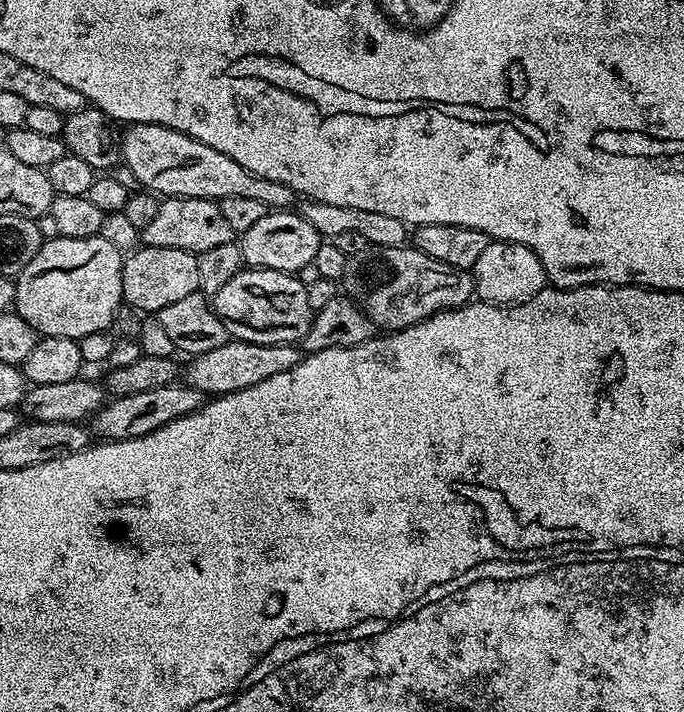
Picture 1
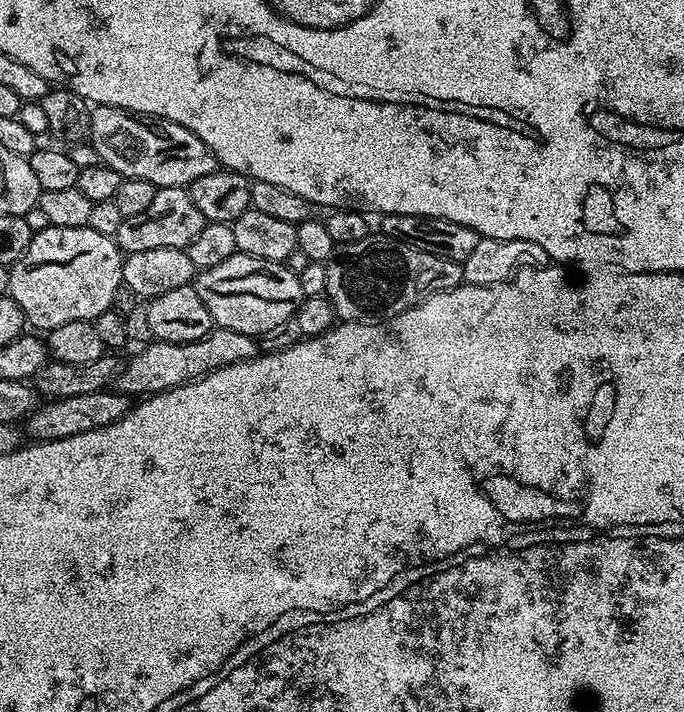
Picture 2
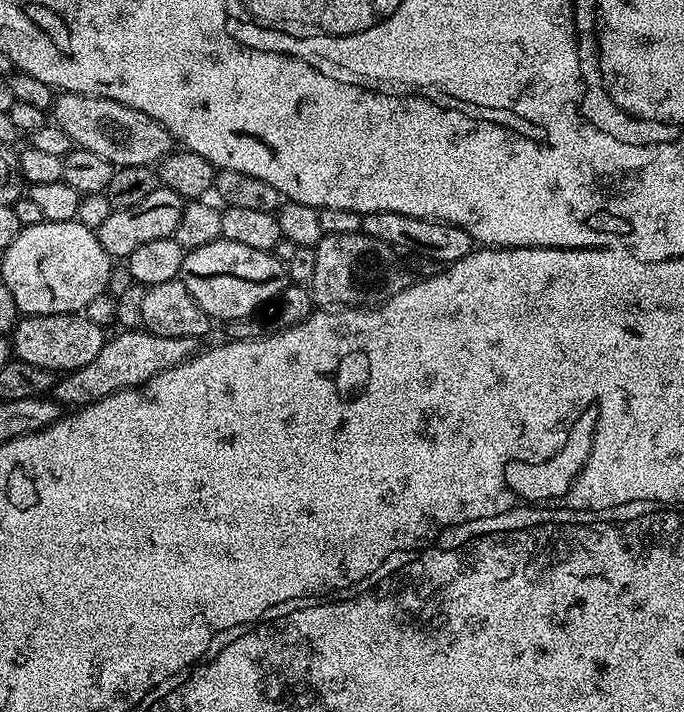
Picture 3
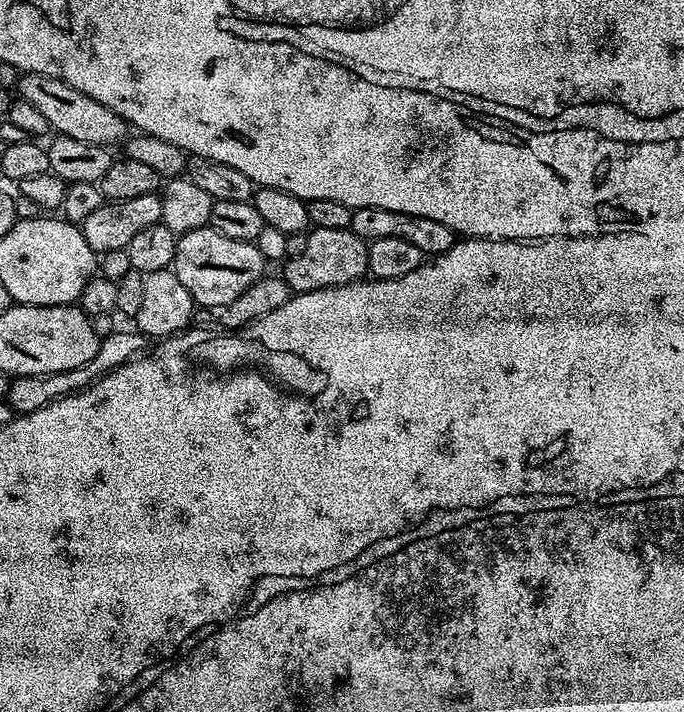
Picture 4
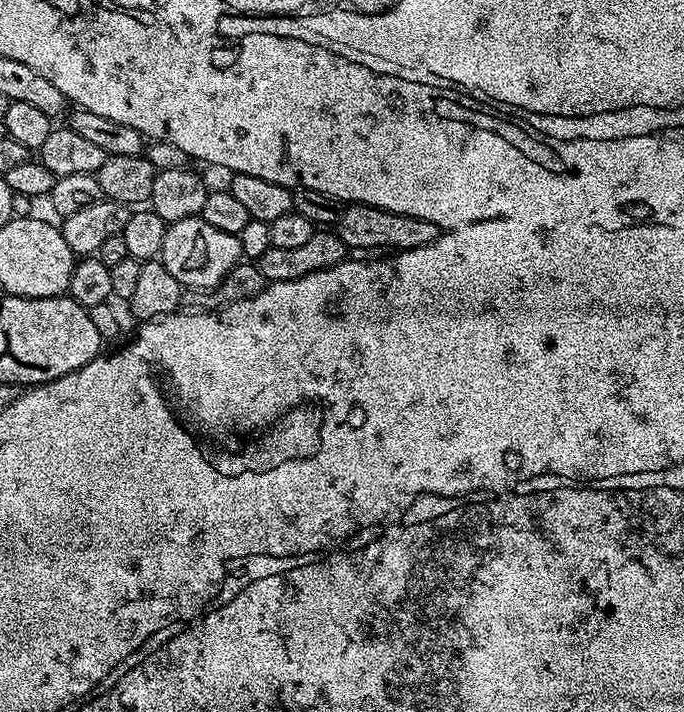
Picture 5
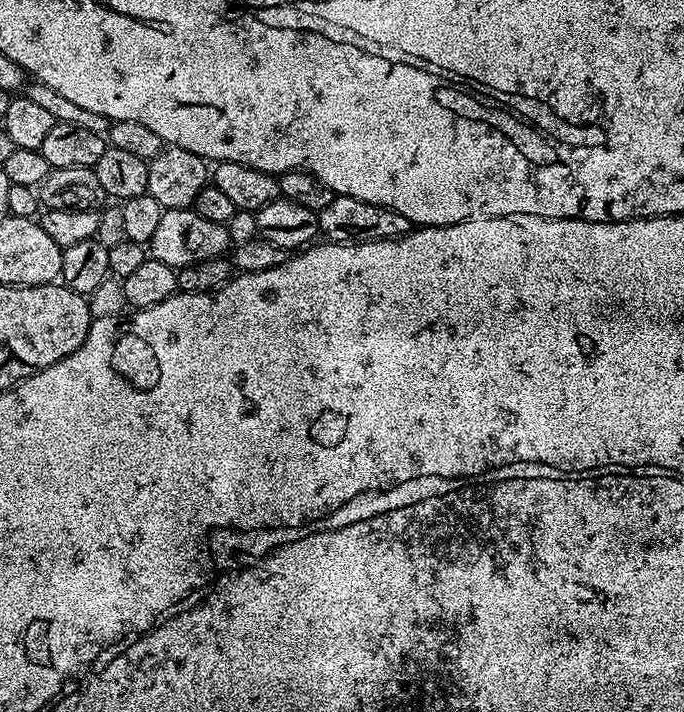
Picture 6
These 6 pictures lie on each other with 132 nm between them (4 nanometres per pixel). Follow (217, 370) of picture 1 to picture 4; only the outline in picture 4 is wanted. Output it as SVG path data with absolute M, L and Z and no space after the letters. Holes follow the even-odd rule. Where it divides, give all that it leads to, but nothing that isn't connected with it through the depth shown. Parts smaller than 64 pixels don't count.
M117 330L107 333L100 341L98 354L94 354L90 362L82 366L74 366L74 370L58 370L58 374L26 374L11 377L6 402L12 407L13 413L22 416L34 410L42 410L42 406L55 400L65 400L70 394L89 388L94 381L103 378L105 374L112 372L118 366L136 359L145 351L144 343L146 343L145 337L136 330Z

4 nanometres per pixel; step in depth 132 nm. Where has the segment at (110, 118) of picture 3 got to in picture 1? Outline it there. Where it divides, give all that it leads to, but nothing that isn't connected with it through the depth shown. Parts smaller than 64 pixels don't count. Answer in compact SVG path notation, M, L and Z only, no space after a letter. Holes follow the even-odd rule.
M130 124L123 129L119 142L123 167L126 166L132 171L132 176L140 183L137 185L141 189L155 192L161 198L185 196L217 202L227 196L258 198L258 202L262 202L270 210L288 210L297 203L297 194L290 190L290 186L282 186L282 182L270 182L270 178L262 178L246 170L246 166L238 166L238 162L234 162L230 154L222 154L222 150L214 150L214 146L206 146L206 142L198 142L198 138L187 136L173 128L161 124Z

